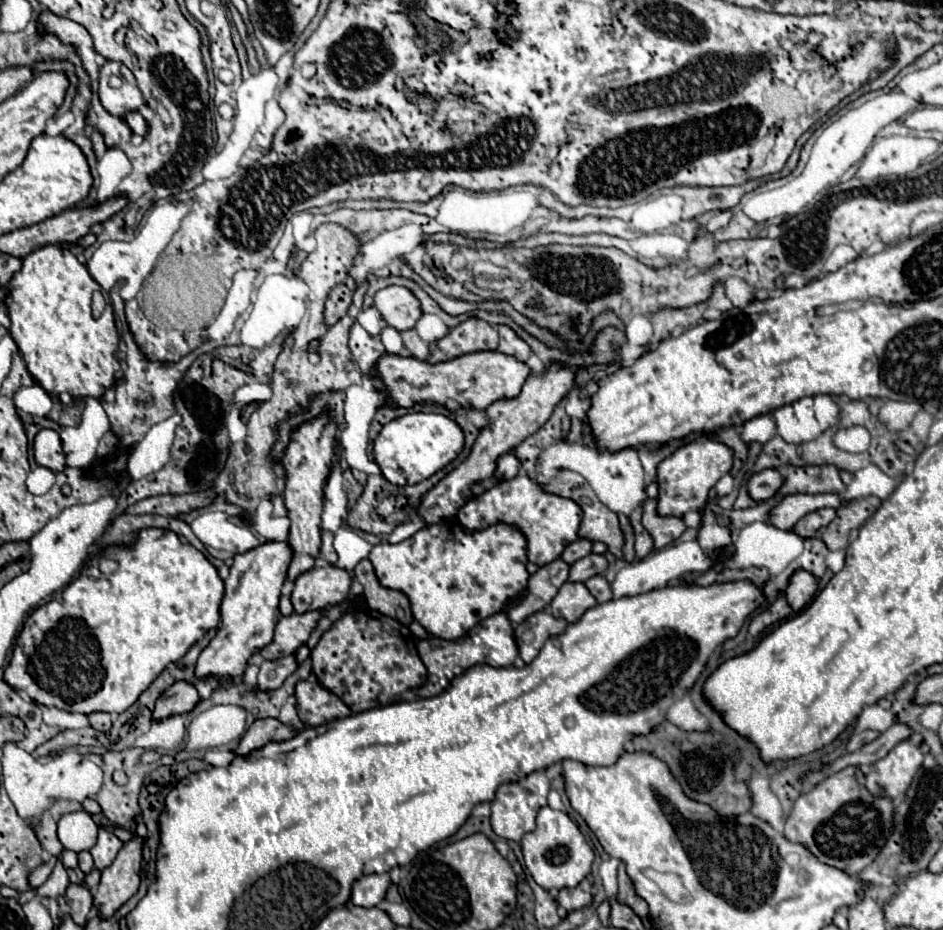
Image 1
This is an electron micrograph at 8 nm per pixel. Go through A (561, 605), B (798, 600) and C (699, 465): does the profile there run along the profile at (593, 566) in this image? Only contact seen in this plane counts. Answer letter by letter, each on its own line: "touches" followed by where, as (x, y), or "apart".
A: touches (576, 581)
B: apart
C: apart

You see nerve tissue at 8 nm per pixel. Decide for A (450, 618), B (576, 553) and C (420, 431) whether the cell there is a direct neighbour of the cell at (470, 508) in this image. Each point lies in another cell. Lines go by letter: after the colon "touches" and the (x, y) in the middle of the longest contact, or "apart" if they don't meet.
A: touches (513, 528)
B: touches (567, 545)
C: apart

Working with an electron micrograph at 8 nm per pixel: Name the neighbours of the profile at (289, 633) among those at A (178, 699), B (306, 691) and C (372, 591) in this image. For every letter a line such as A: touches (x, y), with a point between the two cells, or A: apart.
A: apart
B: apart
C: apart

